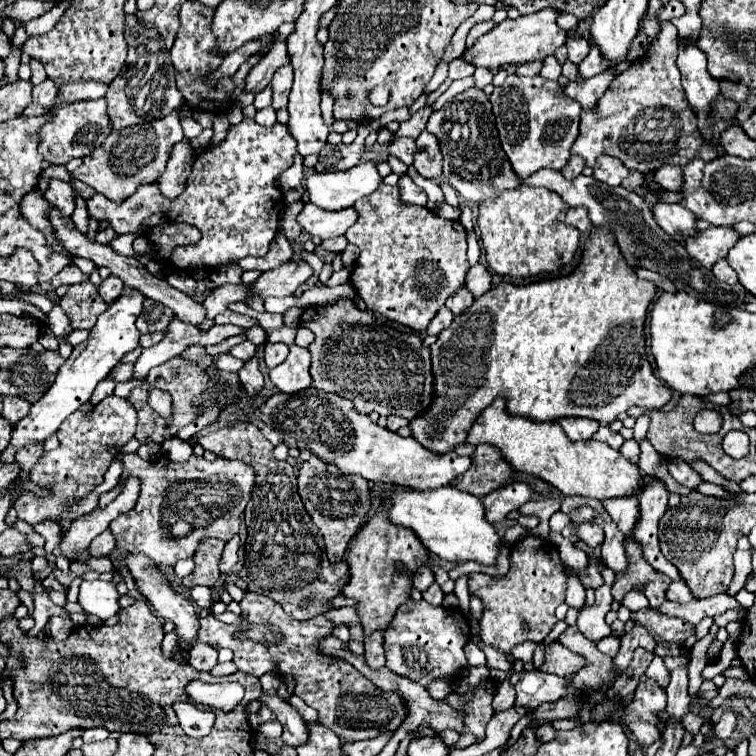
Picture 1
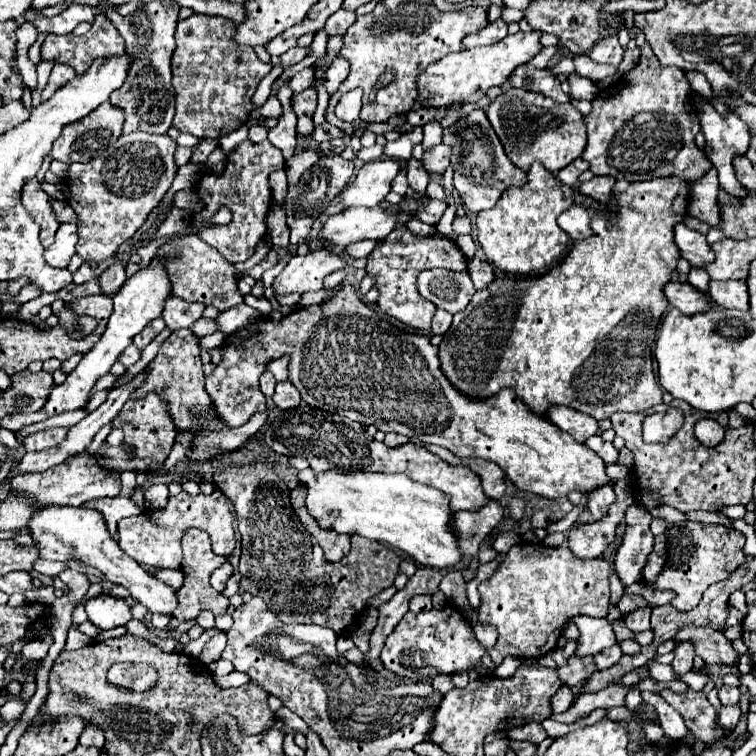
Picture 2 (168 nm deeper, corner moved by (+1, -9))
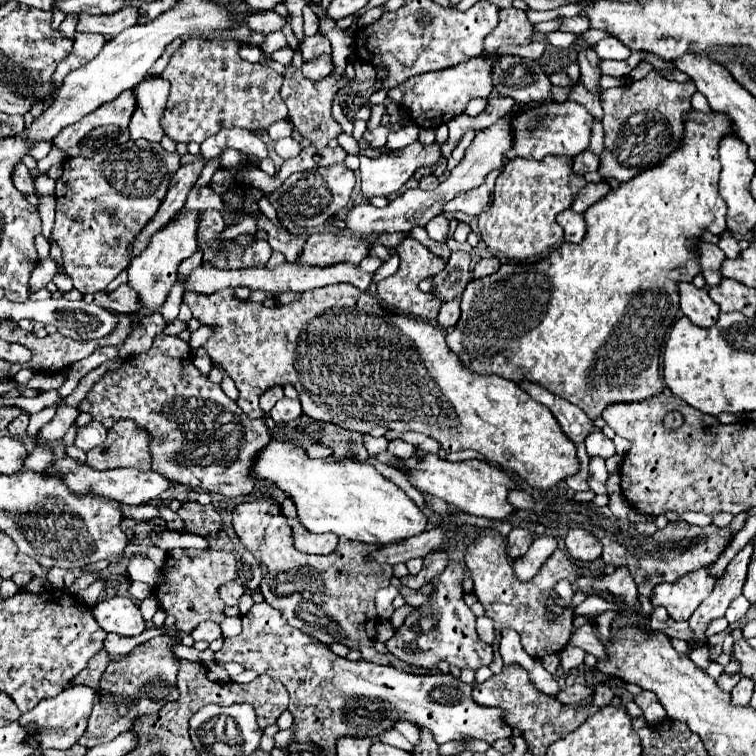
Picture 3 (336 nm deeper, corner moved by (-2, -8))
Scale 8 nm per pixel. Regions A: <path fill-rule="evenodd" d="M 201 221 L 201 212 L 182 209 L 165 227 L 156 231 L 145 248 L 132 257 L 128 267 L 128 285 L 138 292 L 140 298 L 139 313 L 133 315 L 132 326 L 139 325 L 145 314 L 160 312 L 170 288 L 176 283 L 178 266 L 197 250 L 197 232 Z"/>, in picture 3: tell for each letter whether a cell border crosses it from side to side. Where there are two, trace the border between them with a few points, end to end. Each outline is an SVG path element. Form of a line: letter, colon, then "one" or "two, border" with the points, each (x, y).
A: one

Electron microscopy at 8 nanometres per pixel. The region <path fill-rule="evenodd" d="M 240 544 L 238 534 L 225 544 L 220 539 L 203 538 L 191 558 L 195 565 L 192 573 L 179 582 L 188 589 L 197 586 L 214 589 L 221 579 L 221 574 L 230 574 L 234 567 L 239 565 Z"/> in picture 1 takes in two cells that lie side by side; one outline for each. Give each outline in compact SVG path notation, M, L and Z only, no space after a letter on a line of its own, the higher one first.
M239 535L232 537L230 541L225 543L225 547L223 549L222 557L218 562L218 570L220 570L220 574L228 573L230 574L233 571L234 567L239 565L239 548L240 548L240 539Z
M205 537L200 541L194 556L194 569L190 575L183 577L179 582L192 589L192 587L206 586L214 589L216 583L221 579L218 562L220 561L225 544L220 539Z

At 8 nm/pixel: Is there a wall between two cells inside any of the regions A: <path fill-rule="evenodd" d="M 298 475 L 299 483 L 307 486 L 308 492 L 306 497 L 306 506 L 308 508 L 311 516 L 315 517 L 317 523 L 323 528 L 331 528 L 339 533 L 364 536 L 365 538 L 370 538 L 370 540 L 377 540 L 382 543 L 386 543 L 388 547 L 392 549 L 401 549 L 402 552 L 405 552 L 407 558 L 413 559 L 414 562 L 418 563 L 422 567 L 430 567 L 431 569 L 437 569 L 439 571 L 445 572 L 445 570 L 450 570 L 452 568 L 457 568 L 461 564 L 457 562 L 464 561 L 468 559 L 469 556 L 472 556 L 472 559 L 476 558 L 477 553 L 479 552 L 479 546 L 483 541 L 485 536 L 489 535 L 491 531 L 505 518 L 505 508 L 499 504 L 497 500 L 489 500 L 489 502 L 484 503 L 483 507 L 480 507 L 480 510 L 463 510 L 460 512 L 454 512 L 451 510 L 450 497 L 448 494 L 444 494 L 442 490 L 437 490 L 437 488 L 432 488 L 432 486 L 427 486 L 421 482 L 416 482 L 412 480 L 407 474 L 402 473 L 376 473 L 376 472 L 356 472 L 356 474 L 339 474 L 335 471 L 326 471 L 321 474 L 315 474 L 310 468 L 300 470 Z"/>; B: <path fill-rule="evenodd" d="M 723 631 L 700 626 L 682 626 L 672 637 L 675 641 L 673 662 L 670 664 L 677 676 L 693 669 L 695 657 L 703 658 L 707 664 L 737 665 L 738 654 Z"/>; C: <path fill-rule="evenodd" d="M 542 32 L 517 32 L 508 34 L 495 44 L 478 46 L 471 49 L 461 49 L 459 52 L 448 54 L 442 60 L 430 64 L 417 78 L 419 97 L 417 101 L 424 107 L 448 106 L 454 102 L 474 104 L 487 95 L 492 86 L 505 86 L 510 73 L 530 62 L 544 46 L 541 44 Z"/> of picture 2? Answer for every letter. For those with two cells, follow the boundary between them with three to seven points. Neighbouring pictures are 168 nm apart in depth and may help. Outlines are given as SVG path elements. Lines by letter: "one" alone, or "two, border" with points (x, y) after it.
A: two, border (454, 512), (453, 526), (462, 539), (460, 543), (461, 553), (465, 558)
B: two, border (676, 645), (688, 643), (696, 656)
C: one

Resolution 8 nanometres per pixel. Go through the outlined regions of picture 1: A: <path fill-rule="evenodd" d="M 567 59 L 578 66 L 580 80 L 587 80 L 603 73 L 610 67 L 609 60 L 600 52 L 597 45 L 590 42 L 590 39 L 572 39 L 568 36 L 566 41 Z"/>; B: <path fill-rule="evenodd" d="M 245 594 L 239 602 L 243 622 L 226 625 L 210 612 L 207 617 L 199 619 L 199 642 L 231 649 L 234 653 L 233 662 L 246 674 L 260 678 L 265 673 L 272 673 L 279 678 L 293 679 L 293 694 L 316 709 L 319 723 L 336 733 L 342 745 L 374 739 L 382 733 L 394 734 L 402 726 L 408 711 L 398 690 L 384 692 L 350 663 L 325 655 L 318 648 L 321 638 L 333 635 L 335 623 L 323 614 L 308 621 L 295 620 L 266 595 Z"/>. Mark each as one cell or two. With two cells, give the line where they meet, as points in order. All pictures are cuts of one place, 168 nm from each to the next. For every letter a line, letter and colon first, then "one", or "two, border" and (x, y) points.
A: two, border (591, 42), (587, 55), (576, 65)
B: one

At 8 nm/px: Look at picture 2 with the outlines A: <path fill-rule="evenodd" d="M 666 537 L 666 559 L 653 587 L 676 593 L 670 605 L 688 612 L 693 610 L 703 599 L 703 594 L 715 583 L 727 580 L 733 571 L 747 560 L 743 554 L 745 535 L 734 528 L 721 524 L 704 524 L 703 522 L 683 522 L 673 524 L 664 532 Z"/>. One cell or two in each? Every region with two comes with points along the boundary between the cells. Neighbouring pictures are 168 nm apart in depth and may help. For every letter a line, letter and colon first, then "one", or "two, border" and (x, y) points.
A: one

